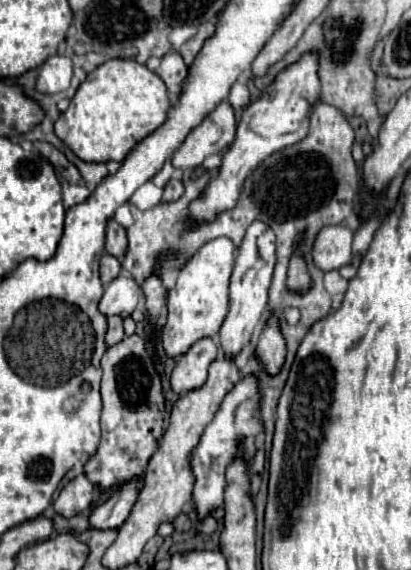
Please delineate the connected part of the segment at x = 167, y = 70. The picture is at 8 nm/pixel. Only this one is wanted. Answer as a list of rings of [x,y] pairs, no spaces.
[[[168,52],[162,58],[162,64],[156,70],[156,74],[164,80],[170,94],[180,94],[182,92],[182,82],[188,76],[188,66],[184,64],[184,60],[178,52]]]

